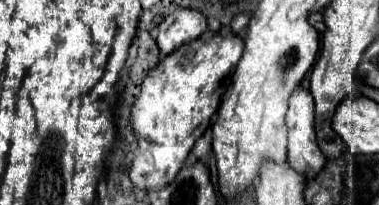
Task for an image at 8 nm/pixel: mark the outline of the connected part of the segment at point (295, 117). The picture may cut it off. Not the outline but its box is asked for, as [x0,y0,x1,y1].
[287,87,325,177]

